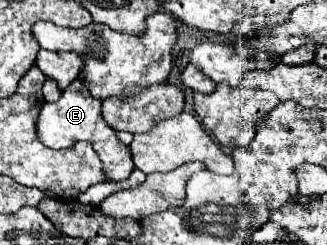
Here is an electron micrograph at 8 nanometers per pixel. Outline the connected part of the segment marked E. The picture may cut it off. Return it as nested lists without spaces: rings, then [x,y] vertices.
[[[72,81],[58,101],[42,105],[38,123],[36,123],[36,135],[50,149],[66,149],[66,147],[72,147],[76,141],[90,143],[102,161],[106,181],[120,181],[120,179],[126,179],[130,171],[134,171],[136,167],[128,147],[118,141],[114,129],[102,119],[100,105],[102,101],[94,99],[80,81]]]

